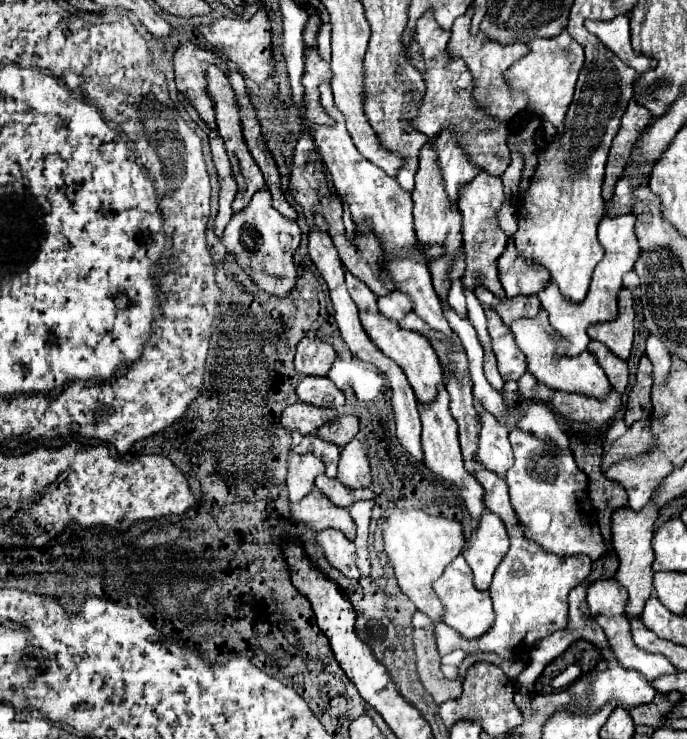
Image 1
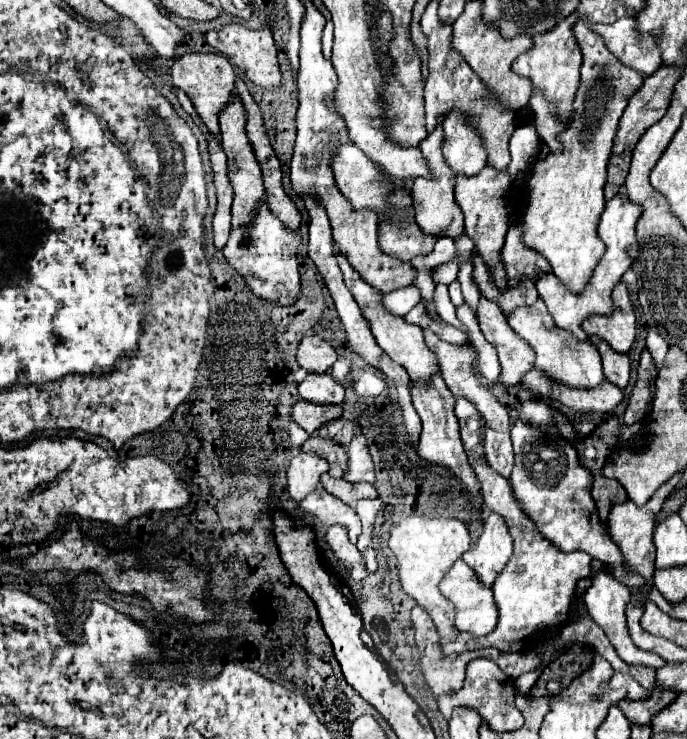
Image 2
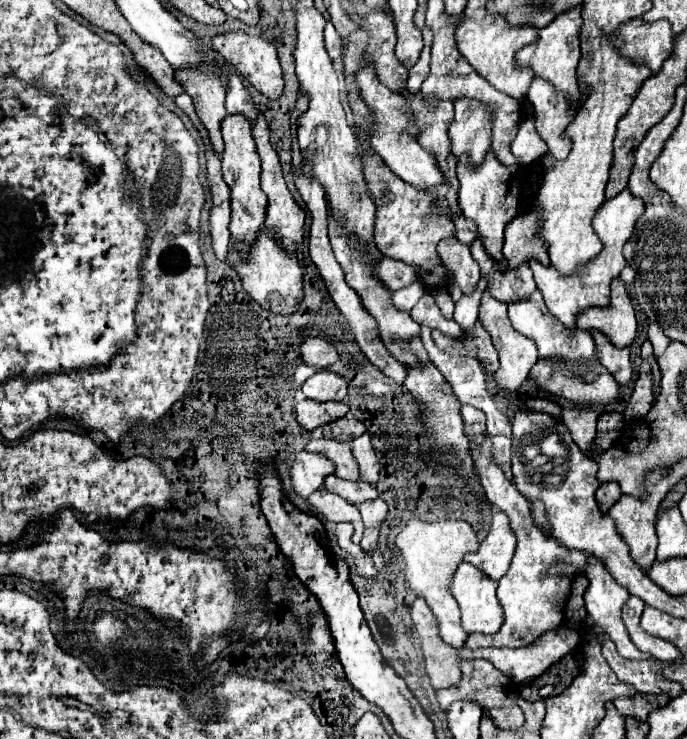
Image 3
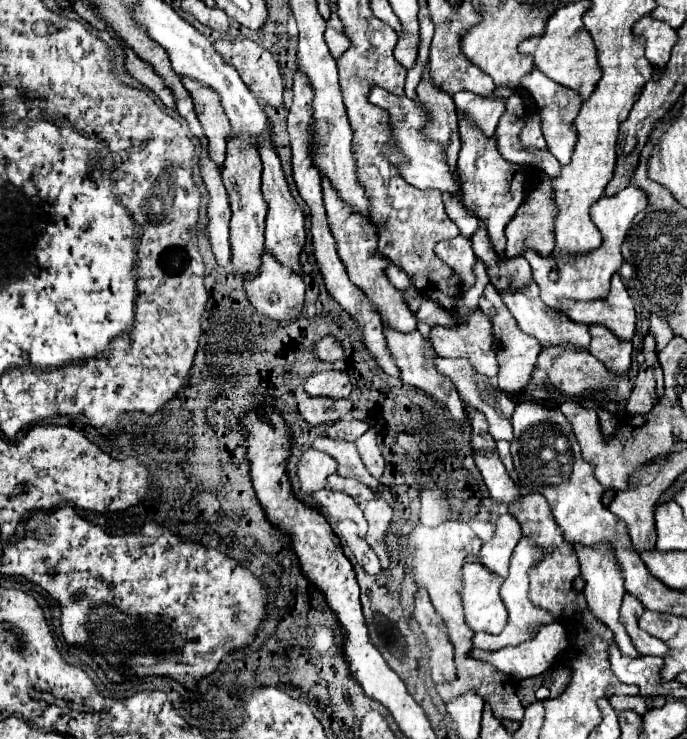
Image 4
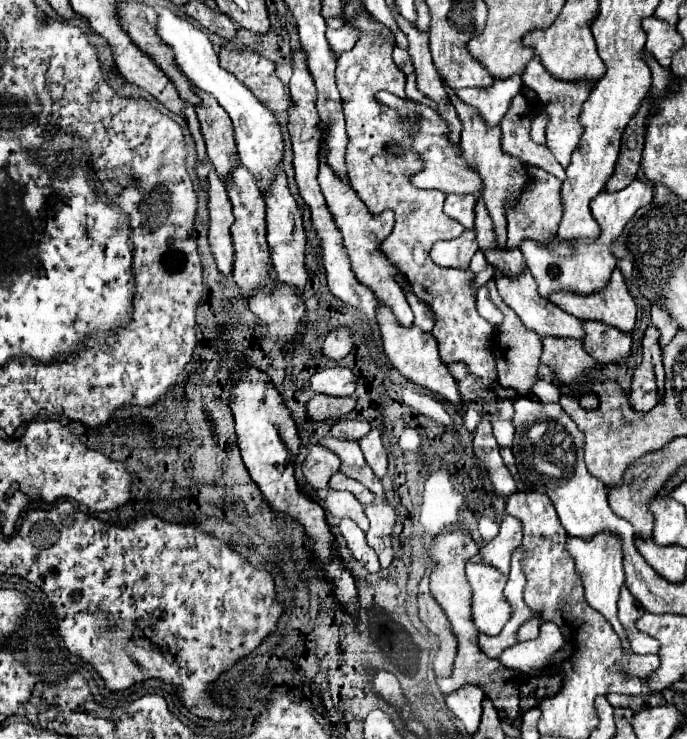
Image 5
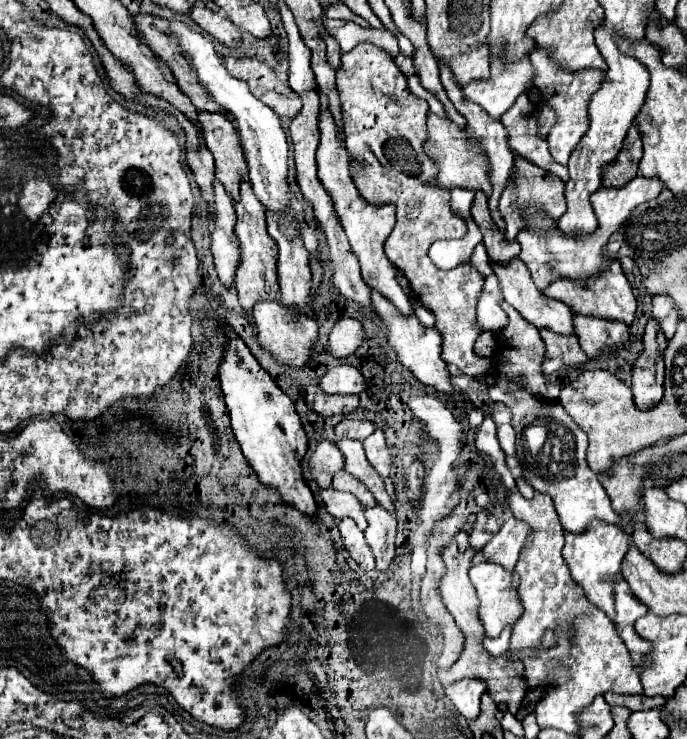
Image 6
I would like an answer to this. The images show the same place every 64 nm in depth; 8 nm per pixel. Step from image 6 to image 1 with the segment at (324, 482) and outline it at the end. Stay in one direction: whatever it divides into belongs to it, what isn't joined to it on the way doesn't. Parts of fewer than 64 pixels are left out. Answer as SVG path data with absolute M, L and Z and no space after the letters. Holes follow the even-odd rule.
M292 454L286 476L290 502L300 502L314 488L314 478L324 474L324 470L324 462L314 454Z

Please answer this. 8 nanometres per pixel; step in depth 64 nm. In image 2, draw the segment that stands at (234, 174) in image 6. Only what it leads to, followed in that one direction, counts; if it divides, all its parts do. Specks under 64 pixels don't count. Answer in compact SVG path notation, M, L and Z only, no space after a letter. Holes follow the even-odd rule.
M184 54L184 56L180 56L180 58L174 60L170 76L172 76L172 84L178 86L180 90L184 90L190 96L190 100L192 100L198 116L202 118L202 122L206 124L206 128L220 142L218 116L226 108L230 92L234 88L234 80L236 80L236 74L234 74L230 62L224 56L218 56L218 54Z

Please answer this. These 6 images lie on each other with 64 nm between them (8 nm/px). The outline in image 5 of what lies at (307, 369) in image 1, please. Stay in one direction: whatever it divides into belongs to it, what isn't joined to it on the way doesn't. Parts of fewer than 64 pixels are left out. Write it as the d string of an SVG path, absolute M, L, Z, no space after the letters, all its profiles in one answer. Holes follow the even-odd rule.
M340 326L340 328L332 330L332 332L326 336L324 346L322 346L324 356L328 356L328 358L332 358L332 360L340 360L340 358L348 356L350 350L352 350L352 346L354 346L352 334L354 334L354 330L352 330L352 328L346 328L346 326Z

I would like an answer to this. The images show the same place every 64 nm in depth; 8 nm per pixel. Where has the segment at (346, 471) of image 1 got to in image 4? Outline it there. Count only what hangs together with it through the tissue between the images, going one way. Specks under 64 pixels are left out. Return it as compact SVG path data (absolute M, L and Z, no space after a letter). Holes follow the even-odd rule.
M370 428L354 444L356 444L356 448L360 452L360 458L364 460L368 472L374 478L380 478L382 472L384 472L384 468L386 468L386 462L384 462L384 456L380 454L380 448L378 448L378 442L376 442L376 430Z

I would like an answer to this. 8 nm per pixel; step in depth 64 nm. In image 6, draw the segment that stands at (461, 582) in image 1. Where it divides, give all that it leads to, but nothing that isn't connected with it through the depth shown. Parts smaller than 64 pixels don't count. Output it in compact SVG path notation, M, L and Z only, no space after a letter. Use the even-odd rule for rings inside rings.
M482 562L482 564L470 568L470 580L480 598L480 620L484 624L486 636L490 636L490 638L498 638L506 626L514 626L516 620L524 612L524 606L512 584L512 574L514 572L502 568L500 564L494 564L494 562Z

